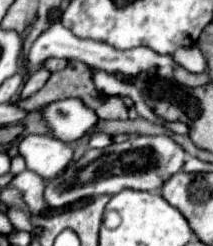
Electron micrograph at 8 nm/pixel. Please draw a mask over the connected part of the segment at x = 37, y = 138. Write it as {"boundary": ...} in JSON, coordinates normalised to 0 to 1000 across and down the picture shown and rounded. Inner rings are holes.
{"boundary":[[[117,549],[80,598],[127,687],[164,695],[202,728],[258,720],[343,638],[343,606],[324,589],[202,549]]]}

